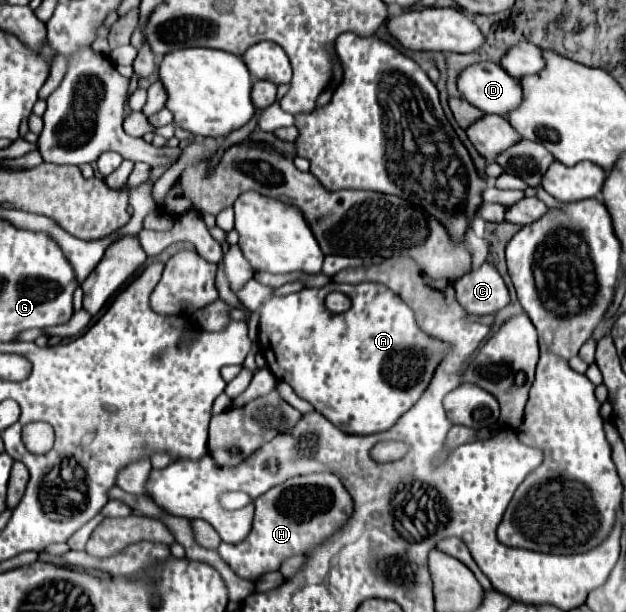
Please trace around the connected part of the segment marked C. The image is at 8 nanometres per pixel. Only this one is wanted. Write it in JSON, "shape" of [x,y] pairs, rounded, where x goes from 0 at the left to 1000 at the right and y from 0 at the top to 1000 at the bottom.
{"shape":[[[780,428],[728,458],[725,474],[732,497],[751,513],[792,513],[815,497],[815,480],[802,451]]]}

